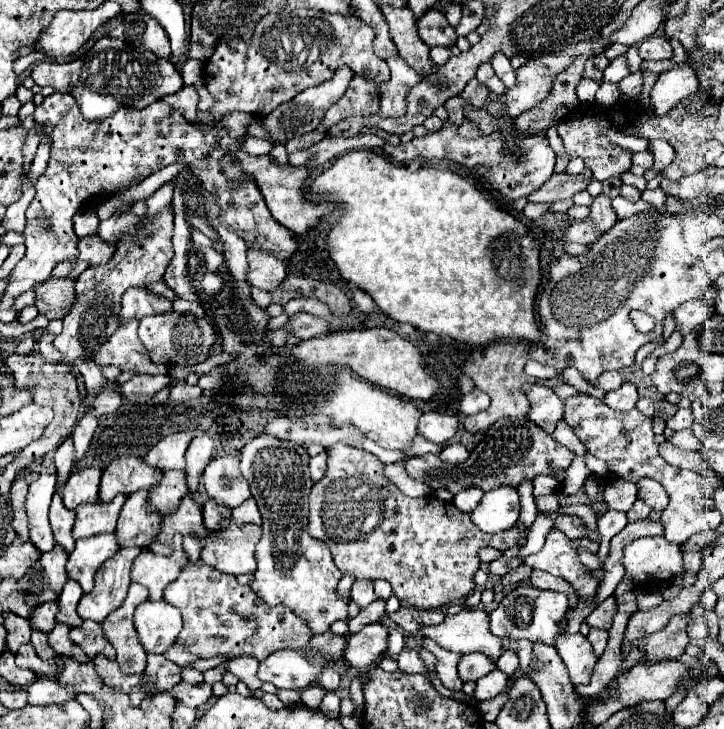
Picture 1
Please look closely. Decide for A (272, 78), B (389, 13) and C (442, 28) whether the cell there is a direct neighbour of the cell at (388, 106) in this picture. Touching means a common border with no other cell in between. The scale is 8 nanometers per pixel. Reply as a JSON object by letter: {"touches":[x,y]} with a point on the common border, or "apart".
{"A":{"touches":[389,73]},"B":{"touches":[410,64]},"C":"apart"}

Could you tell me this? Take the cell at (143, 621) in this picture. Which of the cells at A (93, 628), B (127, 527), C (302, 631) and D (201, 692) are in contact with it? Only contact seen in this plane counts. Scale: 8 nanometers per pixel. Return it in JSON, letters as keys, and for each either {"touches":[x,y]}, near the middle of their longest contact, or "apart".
{"A":"apart","B":"apart","C":{"touches":[179,614]},"D":"apart"}

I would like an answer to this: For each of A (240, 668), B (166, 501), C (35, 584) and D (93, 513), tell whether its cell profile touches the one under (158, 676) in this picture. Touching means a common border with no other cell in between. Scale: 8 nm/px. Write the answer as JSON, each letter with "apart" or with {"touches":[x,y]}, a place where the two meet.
{"A":"apart","B":"apart","C":"apart","D":"apart"}

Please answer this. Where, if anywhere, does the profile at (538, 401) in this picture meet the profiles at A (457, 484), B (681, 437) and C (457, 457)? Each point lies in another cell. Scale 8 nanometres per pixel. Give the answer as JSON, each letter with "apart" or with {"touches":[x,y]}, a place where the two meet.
{"A":{"touches":[539,426]},"B":"apart","C":"apart"}

